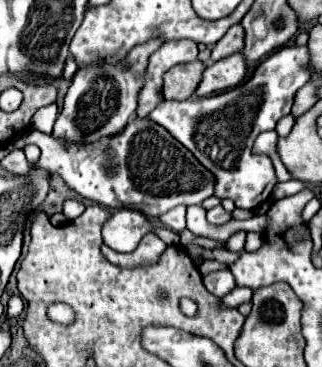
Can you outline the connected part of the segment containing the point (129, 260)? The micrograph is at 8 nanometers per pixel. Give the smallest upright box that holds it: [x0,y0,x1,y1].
[102,234,166,268]

